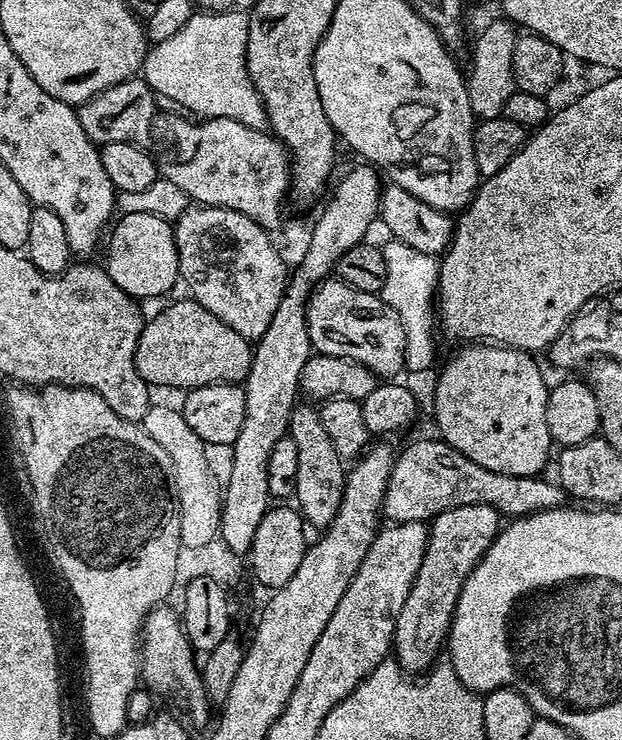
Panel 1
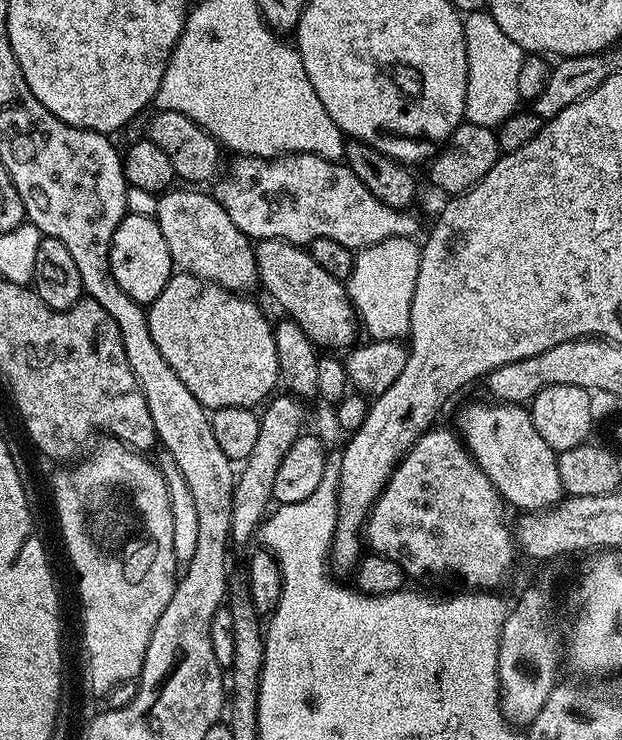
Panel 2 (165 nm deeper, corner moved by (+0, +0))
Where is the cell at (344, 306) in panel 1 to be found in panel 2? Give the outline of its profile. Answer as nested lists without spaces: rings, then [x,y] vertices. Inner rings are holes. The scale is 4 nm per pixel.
[[[262,240],[255,245],[257,274],[259,283],[264,283],[264,288],[285,308],[287,315],[306,330],[308,337],[317,345],[323,346],[327,340],[333,340],[340,344],[344,340],[344,324],[340,319],[344,316],[344,304],[346,305],[346,288],[338,278],[326,274],[318,262],[314,262],[311,251],[297,246],[286,240]]]

